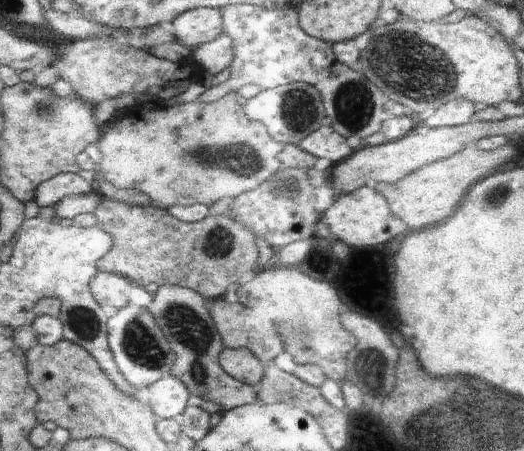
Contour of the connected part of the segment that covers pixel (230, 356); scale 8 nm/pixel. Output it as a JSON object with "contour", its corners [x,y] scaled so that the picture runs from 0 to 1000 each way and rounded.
{"contour":[[[427,774],[420,787],[424,818],[466,849],[492,849],[504,836],[504,809],[473,774]]]}

